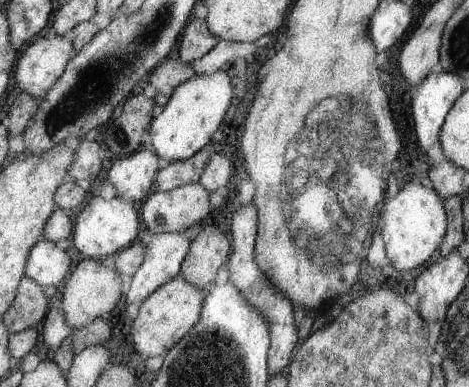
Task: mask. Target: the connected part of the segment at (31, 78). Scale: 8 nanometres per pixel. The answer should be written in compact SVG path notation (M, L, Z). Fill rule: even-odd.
M96 20L81 22L76 25L67 35L56 35L53 39L39 37L35 39L29 47L21 54L20 61L17 62L16 80L23 92L30 93L33 97L42 101L48 91L56 85L57 81L64 75L64 71L69 62L76 57L76 53L88 45L92 37L100 30Z

